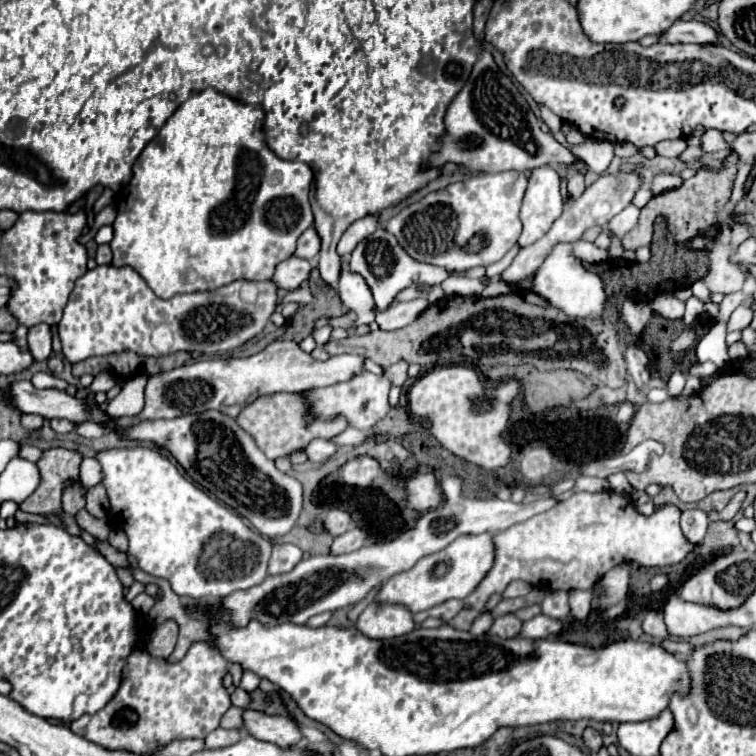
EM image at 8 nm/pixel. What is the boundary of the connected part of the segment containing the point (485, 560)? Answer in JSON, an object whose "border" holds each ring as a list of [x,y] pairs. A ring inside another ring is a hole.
{"border":[[[493,533],[479,535],[461,535],[449,547],[439,553],[423,557],[411,571],[399,573],[389,579],[379,593],[381,603],[401,603],[411,613],[431,609],[447,599],[465,599],[477,585],[485,579],[485,573],[493,567],[495,561],[495,545]]]}

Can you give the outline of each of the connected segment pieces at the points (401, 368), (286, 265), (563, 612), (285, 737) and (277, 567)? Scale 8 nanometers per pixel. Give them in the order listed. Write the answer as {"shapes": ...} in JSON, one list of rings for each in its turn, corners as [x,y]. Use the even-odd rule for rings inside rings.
{"shapes":[[[[399,361],[391,367],[385,369],[385,375],[391,379],[393,385],[403,385],[407,381],[407,369],[409,369],[409,363],[407,361]]],[[[289,257],[289,259],[285,259],[285,261],[281,261],[277,265],[273,281],[281,289],[295,291],[305,281],[309,281],[313,269],[315,269],[315,261],[307,261],[307,259],[299,259],[299,257]]],[[[549,591],[541,603],[543,615],[565,619],[569,615],[569,591]]],[[[243,709],[243,729],[249,735],[279,747],[297,747],[301,739],[301,731],[291,717],[257,713],[255,709]]],[[[275,545],[271,559],[269,559],[269,573],[281,575],[289,573],[303,557],[303,551],[295,545]]]]}

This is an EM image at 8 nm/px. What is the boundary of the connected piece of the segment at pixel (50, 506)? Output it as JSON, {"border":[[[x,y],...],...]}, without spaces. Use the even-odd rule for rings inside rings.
{"border":[[[51,447],[43,451],[41,459],[37,461],[41,483],[35,489],[33,495],[29,495],[19,507],[25,513],[37,513],[37,515],[55,515],[61,517],[61,497],[63,489],[81,483],[79,479],[79,467],[81,467],[83,455],[77,451],[69,451],[63,447]]]}

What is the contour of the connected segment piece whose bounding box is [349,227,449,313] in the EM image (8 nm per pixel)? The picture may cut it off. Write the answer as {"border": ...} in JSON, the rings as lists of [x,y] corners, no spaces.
{"border":[[[379,227],[373,235],[363,239],[355,247],[355,251],[351,253],[349,269],[351,269],[351,273],[361,275],[365,279],[365,283],[369,285],[369,289],[373,293],[373,301],[375,301],[375,311],[377,313],[387,311],[391,307],[391,303],[395,301],[397,293],[407,289],[407,287],[429,283],[433,289],[439,289],[439,283],[449,277],[449,271],[445,271],[445,269],[441,269],[437,265],[413,261],[413,257],[409,257],[409,253],[405,253],[405,249],[401,249],[397,239],[383,227]]]}

